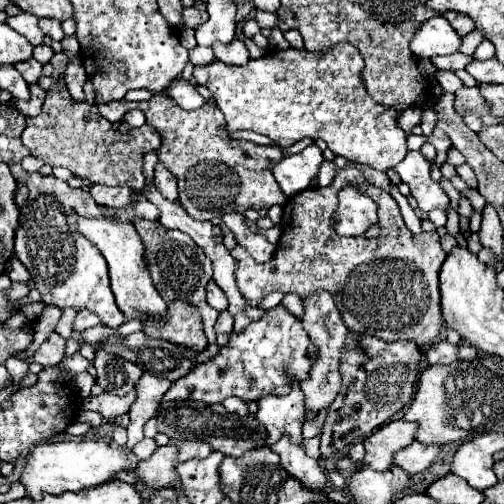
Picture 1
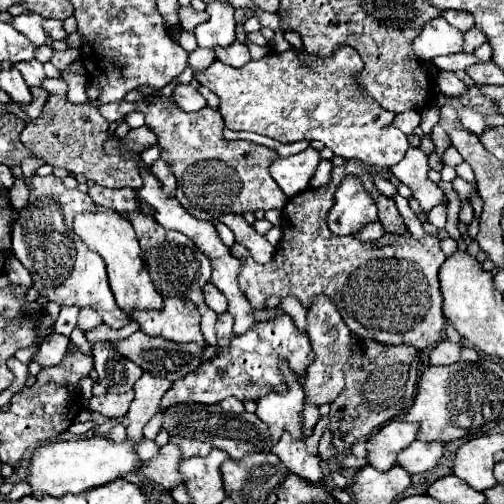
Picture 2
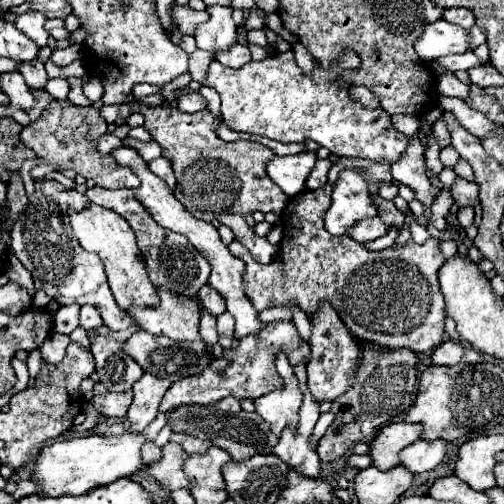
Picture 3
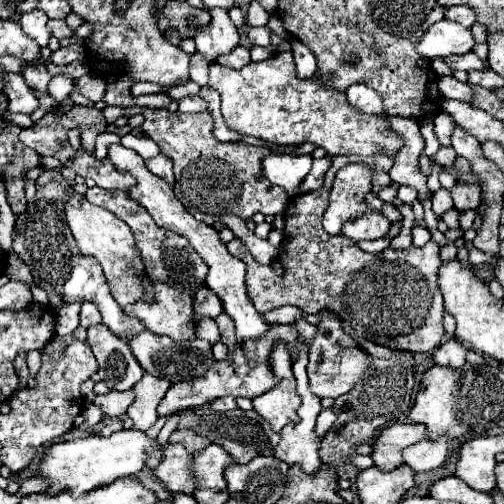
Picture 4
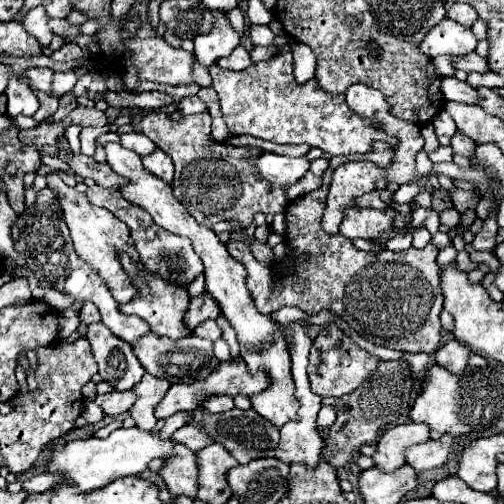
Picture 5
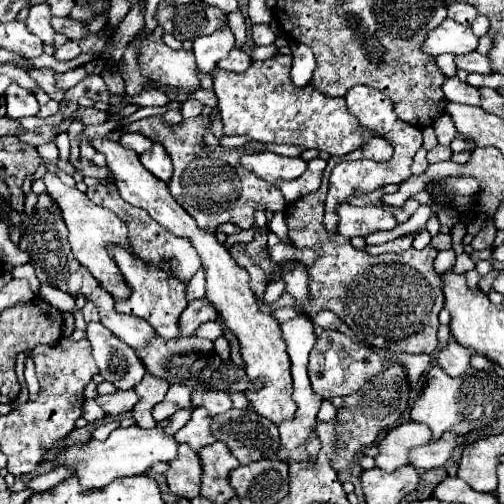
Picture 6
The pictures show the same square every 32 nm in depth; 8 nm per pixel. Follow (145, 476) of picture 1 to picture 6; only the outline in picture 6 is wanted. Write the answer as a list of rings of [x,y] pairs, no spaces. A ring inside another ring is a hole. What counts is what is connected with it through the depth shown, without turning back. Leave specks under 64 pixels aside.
[[[190,444],[178,446],[178,458],[170,464],[170,470],[166,472],[166,482],[172,494],[182,496],[186,500],[192,500],[200,494],[202,462],[198,452],[192,450]]]

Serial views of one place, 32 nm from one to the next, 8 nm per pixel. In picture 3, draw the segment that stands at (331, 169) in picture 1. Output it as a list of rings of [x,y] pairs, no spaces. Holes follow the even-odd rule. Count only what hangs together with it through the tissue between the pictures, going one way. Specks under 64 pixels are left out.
[[[326,158],[326,160],[318,160],[316,166],[312,168],[308,180],[306,180],[304,190],[316,190],[316,188],[320,188],[320,186],[326,182],[326,174],[328,174],[330,166],[332,166],[332,162],[330,162],[328,158]]]

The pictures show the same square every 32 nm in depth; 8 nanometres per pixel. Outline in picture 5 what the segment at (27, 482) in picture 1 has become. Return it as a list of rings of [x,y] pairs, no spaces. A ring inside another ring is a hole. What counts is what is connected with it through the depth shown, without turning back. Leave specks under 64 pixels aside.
[[[136,426],[132,428],[118,428],[108,438],[88,438],[88,440],[74,440],[64,446],[56,446],[54,454],[48,462],[48,470],[52,474],[62,472],[62,482],[76,482],[82,492],[98,490],[114,482],[116,478],[124,476],[138,476],[148,468],[148,464],[156,458],[168,460],[174,456],[174,442],[162,440],[160,432],[152,430],[140,430]]]

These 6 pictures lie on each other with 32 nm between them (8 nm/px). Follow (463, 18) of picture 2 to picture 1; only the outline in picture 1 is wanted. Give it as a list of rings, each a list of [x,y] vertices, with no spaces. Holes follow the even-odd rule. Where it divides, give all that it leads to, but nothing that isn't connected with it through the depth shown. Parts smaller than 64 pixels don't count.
[[[444,12],[444,18],[456,28],[460,36],[466,36],[468,32],[474,30],[474,20],[470,16],[464,16],[460,12]]]

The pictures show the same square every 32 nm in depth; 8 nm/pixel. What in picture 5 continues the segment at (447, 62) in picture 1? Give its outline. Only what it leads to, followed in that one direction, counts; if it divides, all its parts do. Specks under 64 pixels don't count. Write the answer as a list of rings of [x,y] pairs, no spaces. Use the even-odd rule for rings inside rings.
[[[476,52],[464,54],[464,56],[454,56],[452,62],[454,62],[454,68],[464,70],[464,72],[488,72],[490,70],[488,60],[478,56]]]

